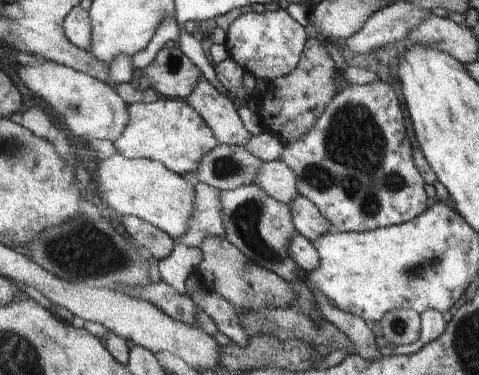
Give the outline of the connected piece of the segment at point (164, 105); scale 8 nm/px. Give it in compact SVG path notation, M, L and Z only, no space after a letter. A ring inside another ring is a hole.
M182 99L157 100L156 102L134 102L127 104L127 126L119 140L113 145L127 159L148 159L161 162L171 172L193 174L199 168L201 158L220 144L203 118Z

